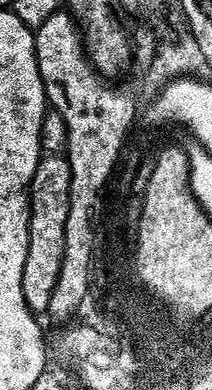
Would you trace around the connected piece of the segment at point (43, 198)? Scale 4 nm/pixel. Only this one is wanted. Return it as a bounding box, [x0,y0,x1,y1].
[22,155,70,314]

